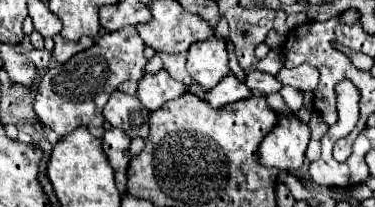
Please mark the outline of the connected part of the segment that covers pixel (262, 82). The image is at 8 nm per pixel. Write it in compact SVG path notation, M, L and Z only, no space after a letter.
M249 69L249 71L247 71L245 85L247 85L249 89L257 89L257 91L263 93L263 95L275 93L275 91L279 91L279 89L283 87L277 77L269 75L269 73L263 73L263 71L257 71L257 69Z

